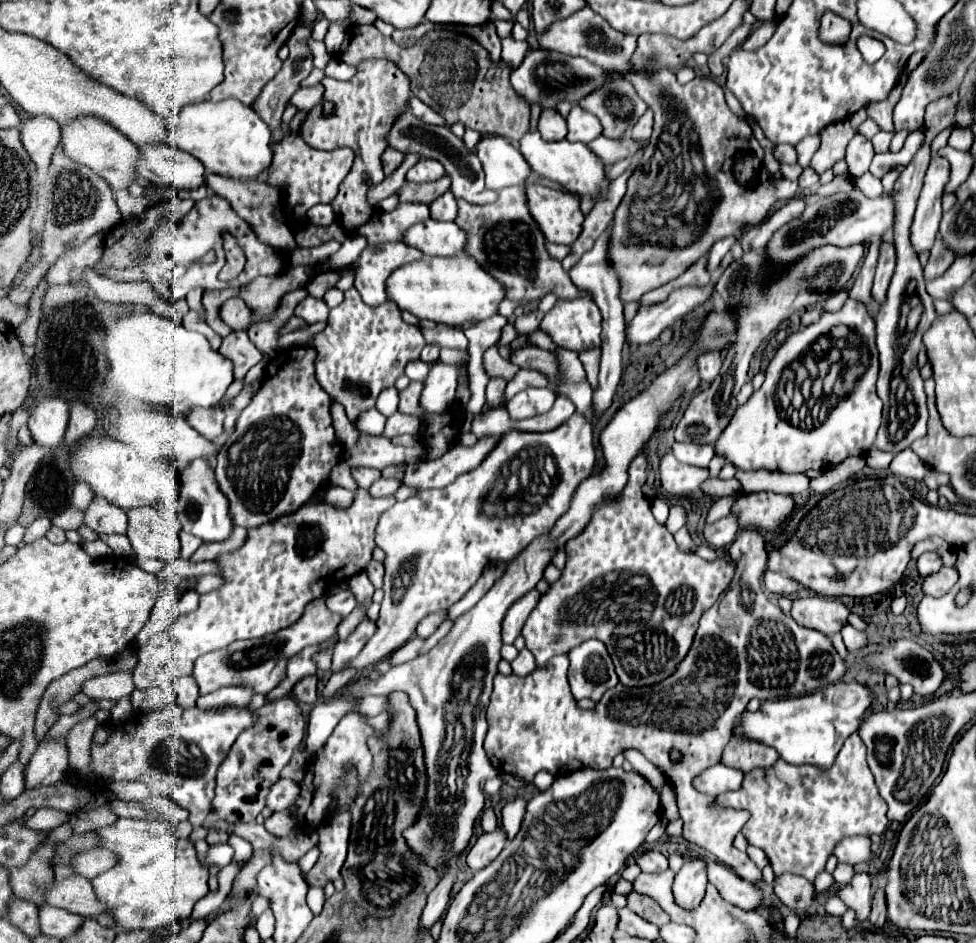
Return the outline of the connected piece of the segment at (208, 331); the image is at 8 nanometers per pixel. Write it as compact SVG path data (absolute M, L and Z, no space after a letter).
M190 310L190 312L184 316L184 326L186 326L186 328L192 328L192 330L198 330L200 334L204 334L204 336L210 340L212 348L218 348L220 342L222 342L222 338L206 324L206 320L204 320L204 318L200 316L200 312L196 312L196 310Z

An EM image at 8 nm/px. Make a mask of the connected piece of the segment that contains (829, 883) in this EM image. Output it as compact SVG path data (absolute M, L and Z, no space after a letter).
M822 872L822 874L820 874L816 880L814 880L814 884L816 884L816 890L824 894L824 892L830 892L830 890L834 888L834 884L836 884L836 882L834 882L832 874L828 874L828 872Z

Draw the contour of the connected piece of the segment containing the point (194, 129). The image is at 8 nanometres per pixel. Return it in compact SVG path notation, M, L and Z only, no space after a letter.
M204 100L204 104L186 106L176 120L170 122L172 142L184 152L192 152L198 160L204 160L212 174L230 178L256 178L272 164L270 138L272 132L268 124L248 106L238 100L222 100L214 104Z

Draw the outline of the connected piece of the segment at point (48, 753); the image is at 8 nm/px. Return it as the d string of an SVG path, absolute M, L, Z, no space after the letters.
M66 740L42 742L24 768L26 788L56 784L62 778L66 778L66 770L68 770Z

